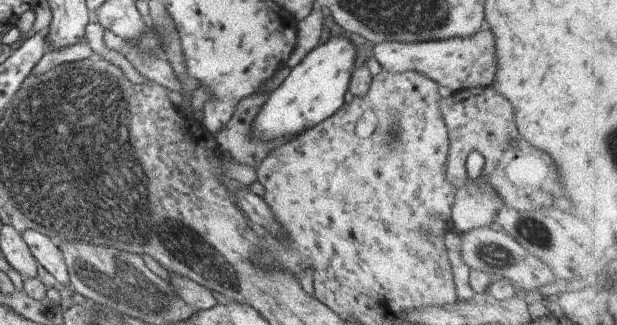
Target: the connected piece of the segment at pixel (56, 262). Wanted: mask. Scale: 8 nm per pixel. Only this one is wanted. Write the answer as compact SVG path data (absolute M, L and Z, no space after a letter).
M28 230L22 237L25 243L27 243L31 254L35 257L35 260L39 262L50 275L53 275L53 278L61 284L62 287L69 287L70 277L64 263L62 251L58 247L58 242L34 230Z

